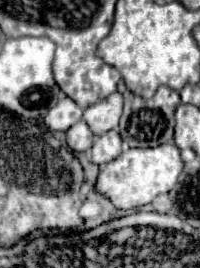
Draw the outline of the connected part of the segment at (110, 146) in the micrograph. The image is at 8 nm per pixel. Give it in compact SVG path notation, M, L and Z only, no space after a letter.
M120 123L119 127L96 137L94 141L94 147L92 147L92 163L96 165L104 165L112 159L116 159L120 153L124 153L126 149L130 148L147 148L147 147L128 147L124 141L122 141L122 135L120 135Z

